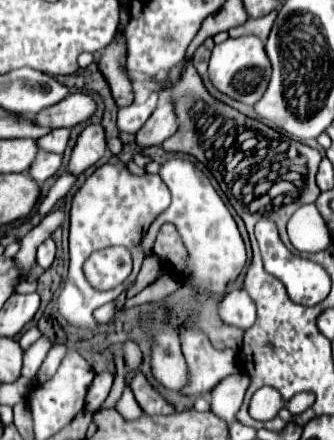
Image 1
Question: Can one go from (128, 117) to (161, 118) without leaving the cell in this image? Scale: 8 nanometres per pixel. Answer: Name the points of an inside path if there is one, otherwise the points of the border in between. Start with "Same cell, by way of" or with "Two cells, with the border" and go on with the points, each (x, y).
Two cells, with the border (135, 134), (144, 126), (144, 123), (148, 121), (150, 115), (152, 115), (154, 109), (156, 109), (157, 107), (157, 102), (159, 102), (161, 99)

